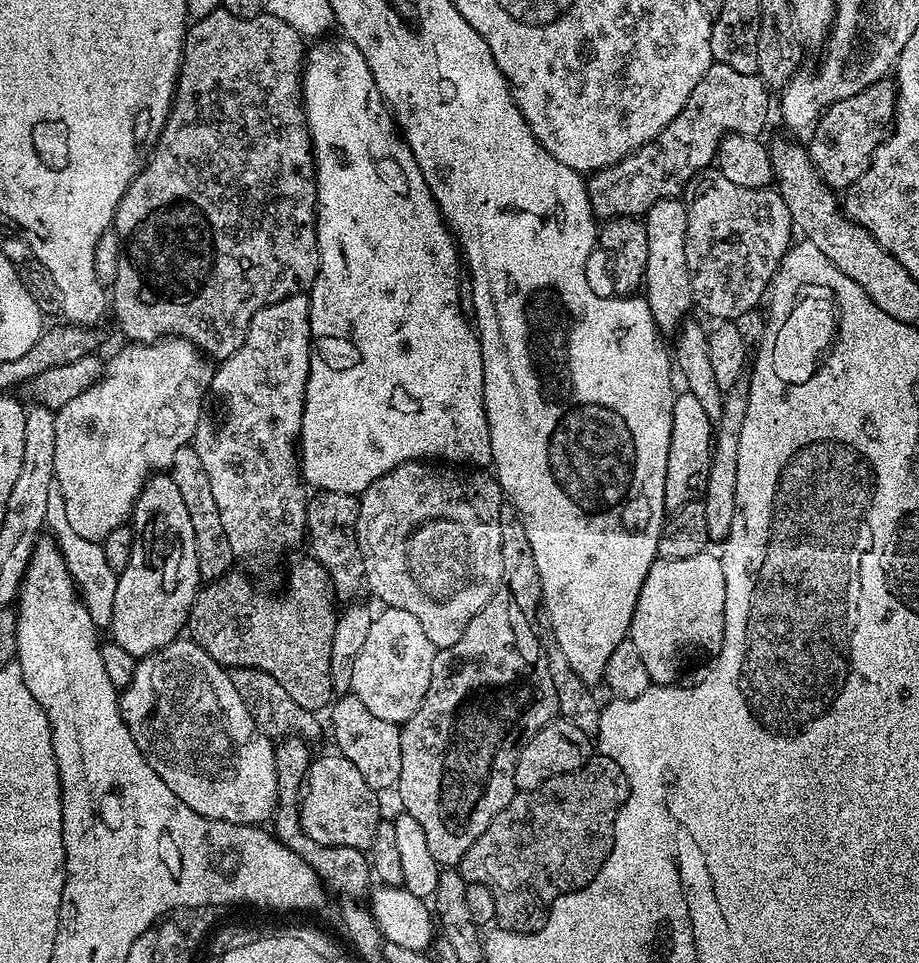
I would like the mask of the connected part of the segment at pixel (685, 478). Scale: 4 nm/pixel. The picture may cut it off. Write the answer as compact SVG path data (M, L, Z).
M684 390L672 401L672 429L670 430L670 450L666 458L666 490L664 507L671 510L691 500L699 500L706 490L712 461L712 441L714 421L706 414L702 402L694 394Z

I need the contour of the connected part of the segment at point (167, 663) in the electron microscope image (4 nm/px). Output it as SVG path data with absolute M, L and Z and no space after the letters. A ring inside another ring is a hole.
M177 638L162 650L143 657L137 663L130 686L119 693L118 699L120 713L138 750L142 750L142 754L148 757L150 766L158 774L158 778L162 778L162 782L166 782L166 786L170 786L174 790L174 794L178 794L178 798L182 798L182 802L186 802L186 806L190 806L190 810L211 820L225 820L231 824L251 824L253 826L267 825L267 820L269 823L275 817L279 786L276 777L276 749L273 741L261 732L259 726L254 722L254 718L250 718L238 690L234 690L231 675L221 668L218 662L214 662L214 658L210 658L210 654L206 654L206 650L198 647L191 638Z

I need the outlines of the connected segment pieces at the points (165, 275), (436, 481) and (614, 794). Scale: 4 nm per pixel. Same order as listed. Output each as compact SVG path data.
M223 6L215 8L206 18L189 23L188 31L184 33L184 56L180 59L180 77L176 79L176 93L172 99L172 109L166 118L164 128L160 132L158 142L151 149L152 157L143 161L140 172L130 182L126 194L118 202L116 219L114 221L114 231L120 236L121 249L118 270L114 274L114 282L110 286L110 312L116 315L116 324L120 327L120 332L125 336L125 341L150 344L154 340L162 340L169 336L181 336L191 344L195 344L205 356L216 362L223 362L230 358L242 346L242 342L248 333L250 322L258 310L270 306L274 302L284 300L287 296L298 296L307 293L311 289L312 283L316 280L316 275L320 269L320 251L318 250L318 238L316 237L316 162L314 159L314 149L312 147L312 135L308 132L308 119L304 117L302 107L302 73L306 59L306 40L300 32L290 26L277 16L261 14L254 18L238 18L234 14L227 12Z
M409 462L400 464L390 470L382 478L378 478L365 492L359 493L360 517L356 523L356 537L360 540L360 554L364 557L364 575L366 584L381 600L381 605L406 610L418 618L426 638L437 650L454 646L458 638L462 638L462 630L470 626L470 618L481 612L490 602L490 598L500 588L504 579L504 563L502 562L502 530L500 529L500 506L506 497L500 490L495 475L488 470L473 470L468 466L453 466L448 462Z
M593 754L583 768L558 774L529 792L517 791L510 806L486 826L486 834L466 850L458 865L459 871L472 872L471 883L484 884L494 894L495 923L499 927L511 932L536 932L546 926L548 909L559 896L587 888L600 872L614 842L614 822L627 800L628 779L622 766L609 756Z

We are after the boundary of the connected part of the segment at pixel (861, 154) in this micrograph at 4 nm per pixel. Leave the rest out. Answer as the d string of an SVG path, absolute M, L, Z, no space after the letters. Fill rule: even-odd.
M885 78L866 86L858 94L850 98L842 98L834 102L816 121L811 129L812 141L807 141L806 147L814 166L820 171L824 183L833 190L847 190L854 181L862 178L867 168L872 166L878 146L888 139L896 114L896 85L891 79Z

